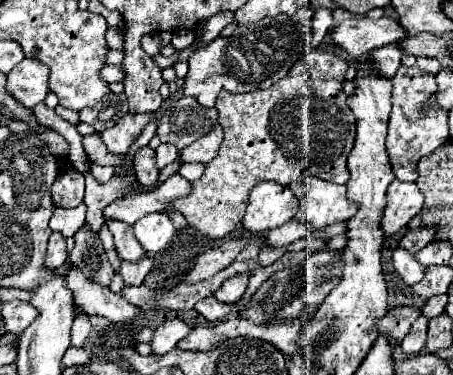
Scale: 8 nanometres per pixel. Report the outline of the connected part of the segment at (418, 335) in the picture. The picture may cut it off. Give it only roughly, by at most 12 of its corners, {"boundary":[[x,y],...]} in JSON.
{"boundary":[[418,317],[400,347],[406,357],[418,355],[426,343],[426,317]]}

